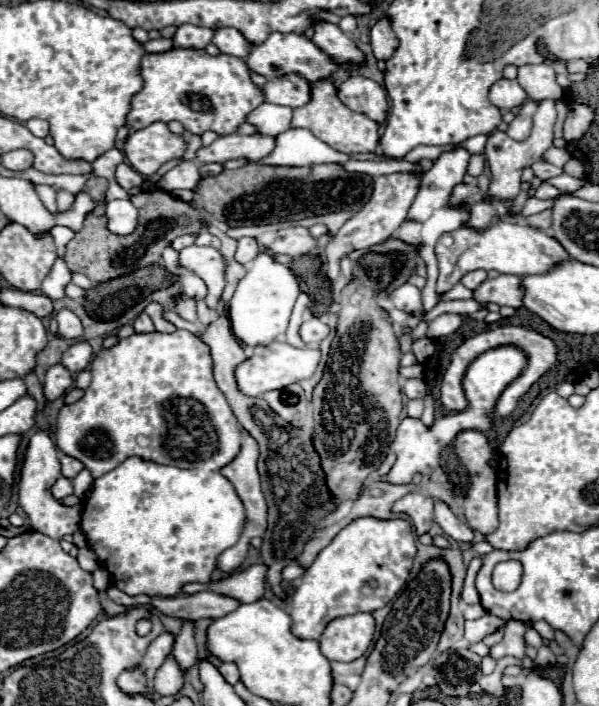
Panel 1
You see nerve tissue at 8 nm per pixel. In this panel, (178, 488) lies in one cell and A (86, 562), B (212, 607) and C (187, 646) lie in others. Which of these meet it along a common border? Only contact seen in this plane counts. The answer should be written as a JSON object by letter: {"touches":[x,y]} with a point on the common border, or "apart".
{"A":{"touches":[97,557]},"B":{"touches":[165,596]},"C":"apart"}

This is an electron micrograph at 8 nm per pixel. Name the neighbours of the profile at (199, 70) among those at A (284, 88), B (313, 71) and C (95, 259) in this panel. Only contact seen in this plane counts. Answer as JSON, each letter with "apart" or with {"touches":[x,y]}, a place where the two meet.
{"A":{"touches":[262,92]},"B":{"touches":[247,65]},"C":"apart"}

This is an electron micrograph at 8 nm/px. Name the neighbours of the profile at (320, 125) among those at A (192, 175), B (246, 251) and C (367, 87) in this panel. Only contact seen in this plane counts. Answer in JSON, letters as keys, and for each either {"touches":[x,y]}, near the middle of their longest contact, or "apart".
{"A":"apart","B":"apart","C":{"touches":[353,110]}}

